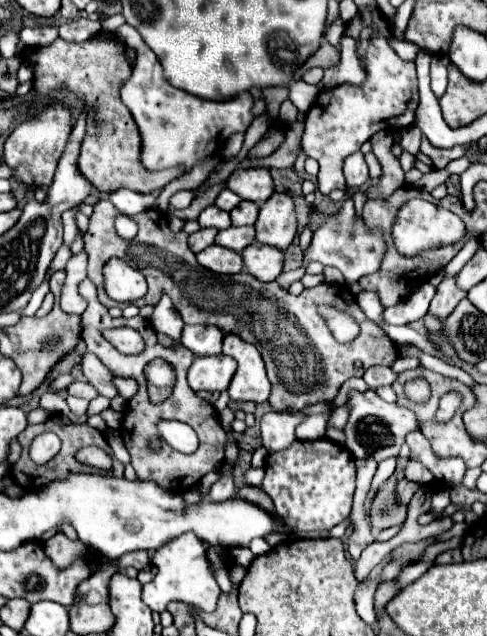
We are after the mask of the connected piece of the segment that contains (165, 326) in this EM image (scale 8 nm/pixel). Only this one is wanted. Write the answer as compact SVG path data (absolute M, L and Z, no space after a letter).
M161 296L159 304L155 306L155 312L151 316L151 326L155 328L155 332L167 334L175 342L179 342L181 330L183 330L183 320L177 314L177 310L173 308L173 302L169 296Z

